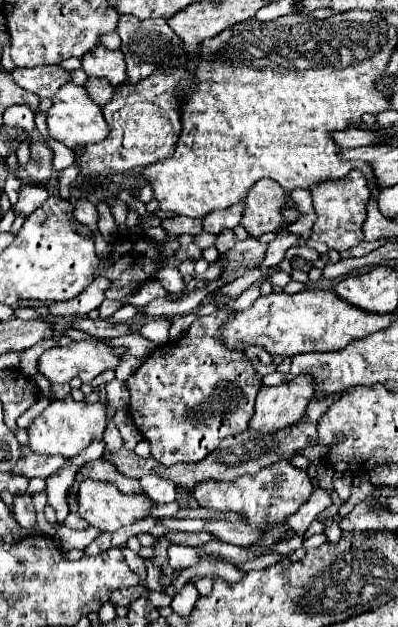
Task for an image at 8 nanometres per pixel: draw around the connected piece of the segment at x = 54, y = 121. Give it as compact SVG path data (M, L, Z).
M65 83L59 87L59 91L53 95L53 107L47 111L47 129L49 137L63 143L65 147L73 149L77 145L87 145L87 143L99 143L105 139L109 127L101 115L101 107L97 107L85 87L79 87L75 83Z

